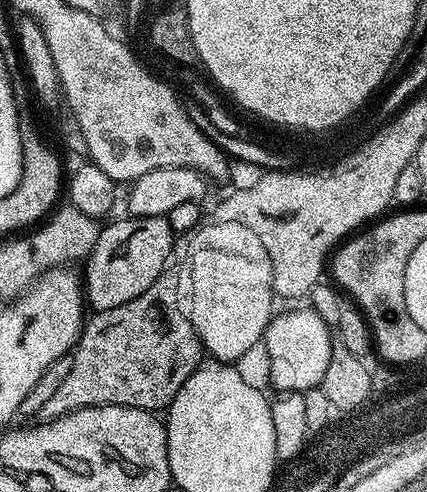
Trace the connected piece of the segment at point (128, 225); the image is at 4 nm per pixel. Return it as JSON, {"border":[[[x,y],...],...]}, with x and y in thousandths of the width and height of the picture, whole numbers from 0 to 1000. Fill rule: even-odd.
{"border":[[[370,435],[330,443],[288,441],[274,451],[255,449],[255,459],[246,457],[237,465],[220,504],[194,535],[197,604],[204,620],[225,634],[304,618],[309,610],[333,602],[333,593],[342,593],[351,577],[377,571],[375,555],[403,516],[407,472],[391,441]]]}

